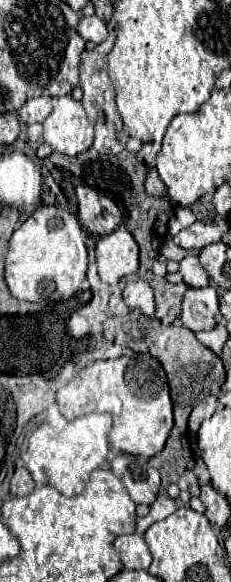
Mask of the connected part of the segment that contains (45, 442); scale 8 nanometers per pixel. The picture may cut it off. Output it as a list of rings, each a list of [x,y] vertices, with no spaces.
[[[87,414],[63,428],[53,428],[51,424],[41,424],[29,438],[27,452],[21,456],[27,470],[37,484],[47,484],[57,488],[65,496],[81,494],[89,482],[89,474],[101,468],[109,452],[111,416],[109,414]]]

